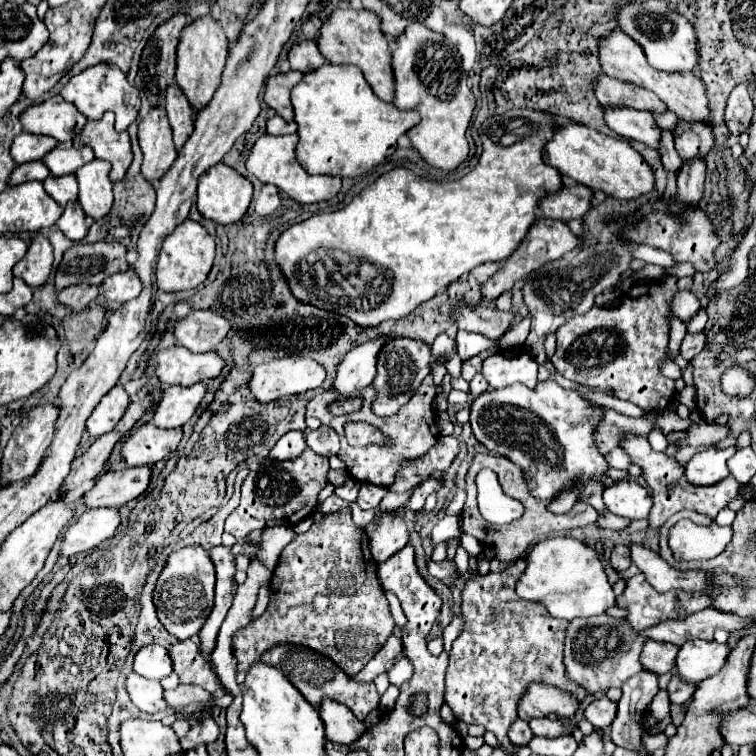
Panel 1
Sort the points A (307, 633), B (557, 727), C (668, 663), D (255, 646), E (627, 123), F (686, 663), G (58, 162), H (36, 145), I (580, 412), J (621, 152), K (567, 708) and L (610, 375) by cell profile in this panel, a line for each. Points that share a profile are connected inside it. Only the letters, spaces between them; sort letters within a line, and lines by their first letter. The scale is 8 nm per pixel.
A D
B
C
E
F
G
H
I
J
K
L

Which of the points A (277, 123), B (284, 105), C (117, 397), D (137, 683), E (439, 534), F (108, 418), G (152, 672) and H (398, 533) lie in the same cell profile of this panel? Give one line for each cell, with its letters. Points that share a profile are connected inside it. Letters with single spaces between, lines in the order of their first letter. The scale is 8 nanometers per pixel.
A
B
C F
D
E
G
H

